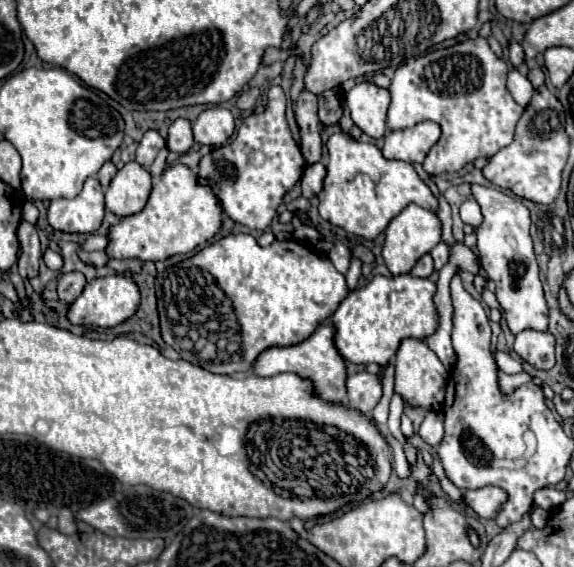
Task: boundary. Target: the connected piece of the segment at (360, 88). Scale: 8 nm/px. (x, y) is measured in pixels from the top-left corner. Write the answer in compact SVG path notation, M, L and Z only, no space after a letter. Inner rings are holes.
M372 81L358 83L344 97L346 107L350 109L350 117L354 125L374 137L380 139L386 133L386 109L390 105L388 89L374 85Z

